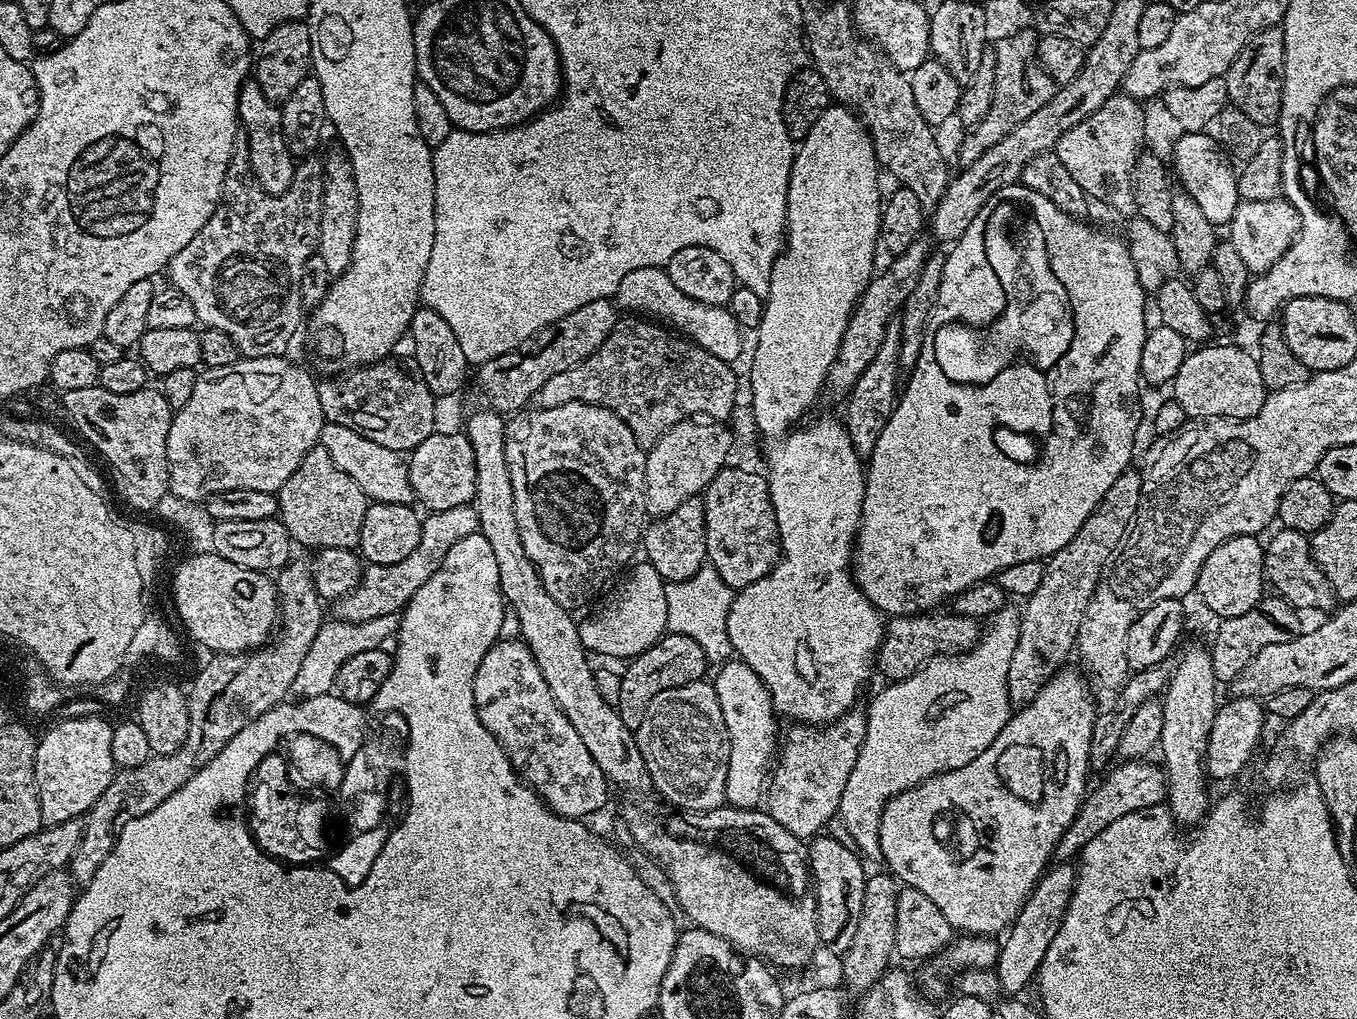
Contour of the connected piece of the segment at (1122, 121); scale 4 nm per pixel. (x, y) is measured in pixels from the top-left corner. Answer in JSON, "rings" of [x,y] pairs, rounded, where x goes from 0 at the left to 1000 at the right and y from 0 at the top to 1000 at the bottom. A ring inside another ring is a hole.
{"rings":[[[819,94],[803,116],[797,116],[794,124],[789,124],[783,135],[780,135],[777,151],[782,156],[789,172],[805,197],[811,196],[822,208],[836,209],[834,189],[834,168],[837,155],[844,140],[842,116],[844,103],[836,94]]]}

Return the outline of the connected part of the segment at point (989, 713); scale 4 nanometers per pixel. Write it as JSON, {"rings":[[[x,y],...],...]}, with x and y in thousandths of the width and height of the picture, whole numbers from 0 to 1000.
{"rings":[[[741,595],[730,605],[729,612],[731,613],[723,619],[722,629],[716,638],[690,644],[666,667],[652,670],[652,675],[638,694],[638,724],[635,736],[632,736],[632,748],[629,748],[626,763],[623,763],[623,775],[620,775],[618,798],[618,805],[622,808],[621,819],[634,841],[648,840],[648,804],[658,781],[676,771],[682,763],[718,748],[718,744],[735,724],[738,712],[741,712],[747,698],[747,692],[743,686],[743,662],[747,634],[750,634],[752,601]]]}

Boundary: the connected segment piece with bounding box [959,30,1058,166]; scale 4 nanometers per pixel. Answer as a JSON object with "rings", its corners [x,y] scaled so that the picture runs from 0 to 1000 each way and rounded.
{"rings":[[[752,29],[746,36],[733,40],[732,50],[732,96],[730,100],[730,108],[724,120],[721,120],[716,127],[716,130],[707,141],[707,161],[713,163],[717,161],[719,156],[732,139],[738,139],[747,124],[756,120],[762,108],[771,104],[774,96],[778,91],[780,83],[775,79],[774,73],[766,64],[763,53],[764,32],[761,29]]]}

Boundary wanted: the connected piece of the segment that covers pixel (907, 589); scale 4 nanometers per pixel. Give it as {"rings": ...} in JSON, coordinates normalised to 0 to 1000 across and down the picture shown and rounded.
{"rings":[[[749,179],[733,188],[727,202],[718,210],[718,218],[712,222],[707,235],[701,240],[702,248],[699,246],[696,256],[691,292],[702,296],[702,304],[700,312],[690,312],[690,332],[709,330],[712,332],[712,338],[718,338],[718,345],[712,345],[712,349],[684,349],[684,353],[718,351],[718,371],[713,373],[712,379],[706,379],[704,375],[704,396],[687,393],[685,373],[670,372],[662,386],[653,418],[650,418],[650,426],[647,426],[647,434],[644,434],[643,447],[638,451],[634,519],[631,522],[626,556],[631,573],[652,605],[674,605],[692,598],[695,589],[696,592],[701,590],[709,579],[717,577],[724,569],[732,568],[741,555],[776,546],[789,532],[789,528],[791,528],[791,524],[794,524],[797,512],[803,508],[806,497],[812,493],[812,485],[821,477],[824,465],[832,462],[833,455],[831,454],[837,440],[837,423],[840,420],[840,356],[845,288],[839,279],[836,257],[827,253],[830,247],[829,238],[800,219],[784,209],[768,190]]]}

